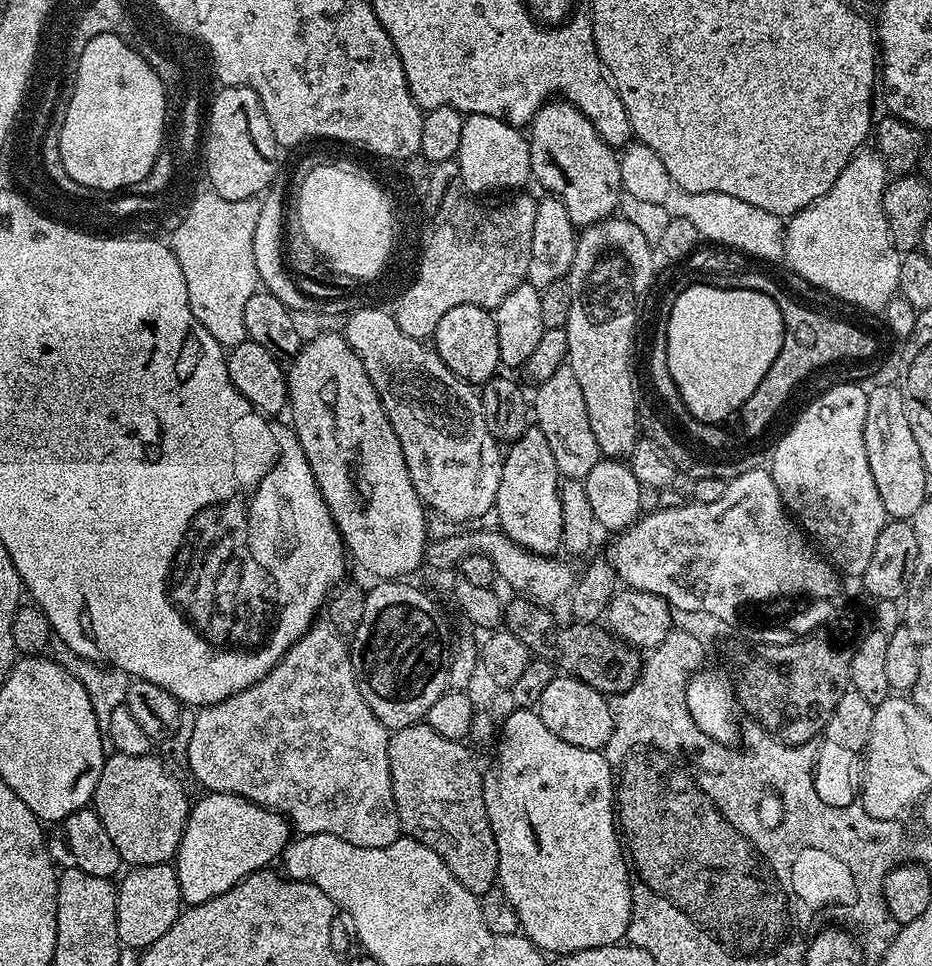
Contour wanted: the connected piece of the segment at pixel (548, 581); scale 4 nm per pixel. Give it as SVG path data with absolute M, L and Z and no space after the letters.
M499 530L493 532L464 532L461 536L444 536L441 540L433 539L426 549L427 559L432 560L436 568L455 569L470 554L486 554L490 562L494 562L497 577L505 580L512 588L517 588L517 593L523 594L527 599L538 604L552 606L555 600L560 600L569 595L574 587L574 574L572 568L552 556L540 556L536 552L527 552L518 546L508 535Z

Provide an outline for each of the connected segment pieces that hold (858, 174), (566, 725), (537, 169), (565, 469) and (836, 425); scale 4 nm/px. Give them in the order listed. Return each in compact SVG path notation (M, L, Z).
M861 150L838 174L838 182L822 194L810 206L796 213L787 221L784 229L784 260L802 279L856 308L869 308L879 313L892 297L897 295L900 287L900 257L902 253L894 246L890 238L890 226L882 206L884 186L890 173L884 167L883 160L872 150Z
M558 674L554 682L546 686L538 711L542 722L546 722L548 729L558 734L562 742L570 742L570 746L582 746L582 750L598 752L607 749L610 734L614 734L614 718L609 697L594 690L594 686L567 674Z
M553 98L540 107L527 137L531 179L537 180L547 195L558 197L577 229L609 219L617 211L622 191L617 149L610 147L598 130L594 130L594 122L590 122L582 110L567 100Z
M567 366L558 369L535 391L534 424L542 430L546 446L550 446L550 454L554 454L556 468L561 477L583 481L602 457L594 438L594 430L590 430L590 417L586 415L586 402L582 399L578 378L574 378L574 370Z
M836 384L829 392L822 393L793 422L792 429L777 442L776 449L772 452L772 464L770 463L774 486L778 486L778 494L797 525L815 541L819 551L843 575L845 572L856 578L863 577L866 566L874 555L878 534L882 534L882 526L890 519L882 506L882 498L878 498L874 474L870 474L870 458L866 458L864 427L867 397L867 391L856 384Z

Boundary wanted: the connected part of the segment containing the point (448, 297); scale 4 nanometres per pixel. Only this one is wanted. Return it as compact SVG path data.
M516 194L513 200L504 200L501 204L492 202L484 210L471 209L465 203L460 207L460 213L456 213L452 220L445 224L444 229L436 232L435 239L432 239L431 247L428 247L427 255L423 258L423 265L415 273L416 276L412 280L412 285L405 290L400 296L400 301L394 307L394 315L398 326L402 330L402 334L406 334L410 338L424 342L429 338L435 337L436 327L442 318L442 314L446 314L446 310L454 310L454 306L478 306L479 308L487 308L494 310L502 302L502 298L506 298L506 294L510 294L510 290L514 290L520 284L525 283L528 279L528 267L530 266L530 242L534 238L534 218L536 217L537 197L520 196L524 194Z

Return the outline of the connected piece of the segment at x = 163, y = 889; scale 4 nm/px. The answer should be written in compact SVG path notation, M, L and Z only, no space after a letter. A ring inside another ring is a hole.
M171 863L167 864L146 864L133 867L123 873L124 881L119 881L116 889L116 929L118 938L122 942L131 941L136 946L147 946L153 944L170 926L176 921L177 916L182 911L182 901L180 898L180 883L176 877L175 867Z

